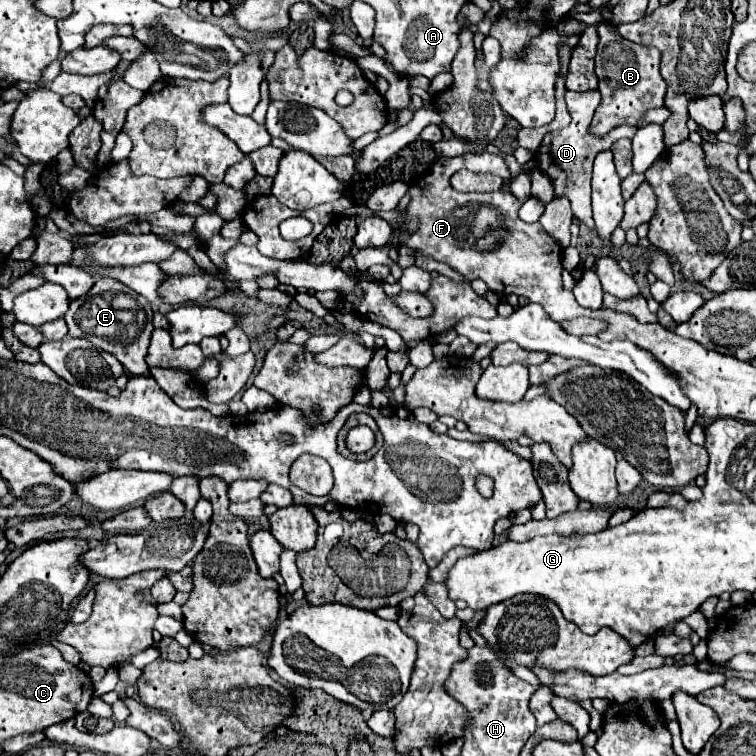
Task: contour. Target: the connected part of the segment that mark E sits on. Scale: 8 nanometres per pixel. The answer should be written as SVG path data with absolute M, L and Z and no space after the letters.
M94 287L91 288L89 294L70 300L68 312L64 314L64 320L70 328L68 334L76 338L88 338L96 348L102 348L114 354L122 362L126 372L130 374L150 372L148 364L144 362L148 344L150 344L150 334L154 330L150 304L142 296L130 290L124 290L120 294L108 294L108 292L92 294L92 292L94 292Z

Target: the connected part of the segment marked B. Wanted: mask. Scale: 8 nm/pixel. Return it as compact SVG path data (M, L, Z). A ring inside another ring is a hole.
M602 22L598 26L598 50L596 50L596 76L602 102L596 108L592 130L594 134L606 134L606 130L620 124L636 124L650 108L660 108L666 94L666 82L660 76L660 52L650 46L634 44L626 38L618 38L614 28Z

